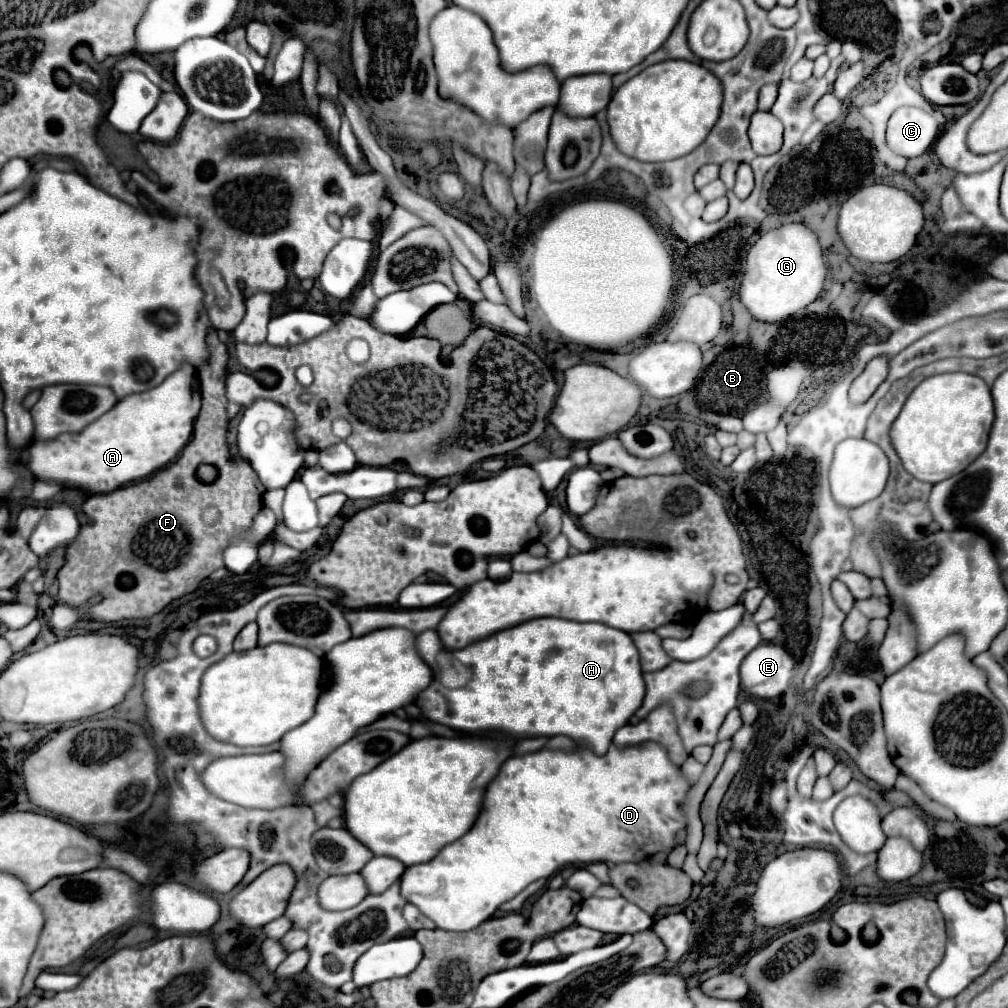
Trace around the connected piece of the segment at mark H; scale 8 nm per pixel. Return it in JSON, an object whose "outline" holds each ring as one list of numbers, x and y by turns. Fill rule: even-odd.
{"outline":[[554,617,524,621,522,625,494,633,462,651,456,651,458,661,472,671,470,681,458,689,446,689,438,681,438,653,447,651,436,648,434,652,439,641,436,629,416,636,416,651,432,668,433,679,424,691,416,695,414,705,434,723,470,735,496,733,516,739,566,735,588,745,596,755,604,755,610,749,612,737,618,749,652,741,668,749,670,761,676,767,680,767,688,757,668,705,654,709,636,725,626,725,642,705,644,681,638,651,630,635,620,629,604,623,580,623]]}

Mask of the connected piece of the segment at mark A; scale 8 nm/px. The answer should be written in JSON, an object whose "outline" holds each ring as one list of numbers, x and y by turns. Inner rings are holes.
{"outline":[[186,363,180,365,180,369,176,369,172,375,168,375,158,387,144,393,128,395,122,401,118,401,116,407,110,409,110,413,104,413,98,421,82,429,82,433,60,435,58,441,50,441,50,445,46,445,46,442,33,442,29,449,28,468,36,477,64,481,68,487,78,487,90,493,114,491,124,483,152,475,154,471,166,467,172,459,176,459,192,435,192,425,198,411,200,381,196,369,190,363]]}

